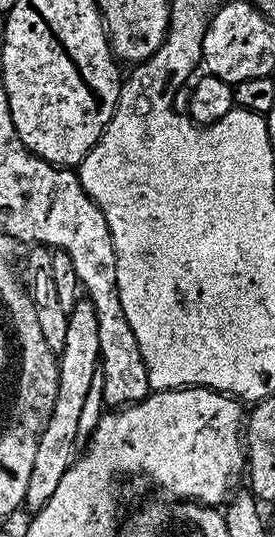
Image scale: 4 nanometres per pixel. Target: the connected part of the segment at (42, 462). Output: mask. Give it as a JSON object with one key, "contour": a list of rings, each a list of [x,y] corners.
{"contour":[[[87,299],[77,300],[72,312],[68,314],[65,349],[58,355],[59,385],[54,395],[53,409],[47,413],[46,420],[39,430],[34,451],[34,467],[30,470],[30,484],[26,487],[26,499],[23,503],[29,514],[36,514],[54,495],[62,475],[74,460],[78,446],[75,435],[78,433],[78,419],[81,418],[82,407],[85,406],[86,395],[89,394],[91,379],[100,363],[98,347],[98,319]]]}

